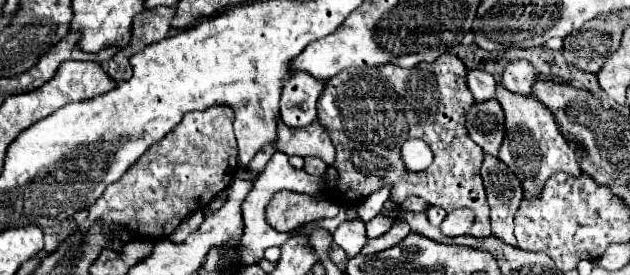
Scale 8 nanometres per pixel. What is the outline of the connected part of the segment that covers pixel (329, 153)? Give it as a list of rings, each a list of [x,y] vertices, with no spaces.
[[[313,121],[305,129],[289,129],[279,123],[279,141],[275,143],[275,147],[289,147],[289,155],[315,155],[327,165],[335,159],[335,147],[327,131],[317,121]]]

